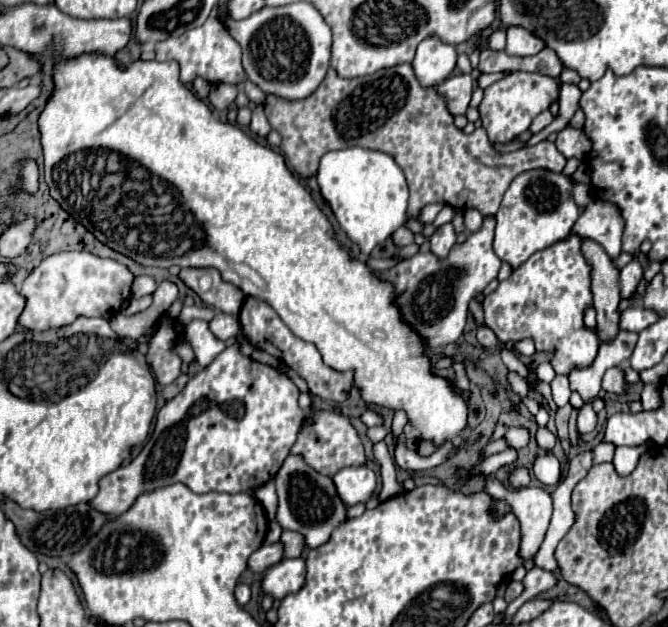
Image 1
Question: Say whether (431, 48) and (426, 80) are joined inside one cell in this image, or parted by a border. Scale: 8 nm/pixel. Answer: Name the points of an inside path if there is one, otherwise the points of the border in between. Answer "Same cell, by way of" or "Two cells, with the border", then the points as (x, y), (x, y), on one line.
Same cell, by way of (427, 64)

